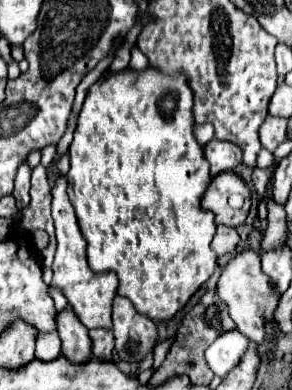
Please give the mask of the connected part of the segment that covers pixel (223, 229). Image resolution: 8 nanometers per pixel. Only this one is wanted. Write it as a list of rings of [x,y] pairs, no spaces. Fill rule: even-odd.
[[[219,224],[219,226],[217,226],[217,234],[215,234],[215,238],[213,238],[213,250],[215,250],[219,256],[223,256],[223,254],[235,252],[237,244],[239,244],[239,234],[237,234],[237,230],[231,228],[231,226]]]

